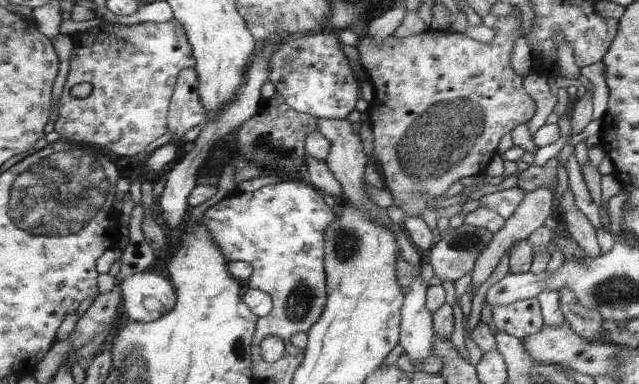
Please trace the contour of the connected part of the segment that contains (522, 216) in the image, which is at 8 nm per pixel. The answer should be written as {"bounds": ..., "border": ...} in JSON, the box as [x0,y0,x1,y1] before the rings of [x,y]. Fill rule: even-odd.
{"bounds":[469,188,557,294],"border":[[[537,188],[527,192],[522,204],[505,223],[504,229],[495,233],[494,240],[488,245],[488,248],[483,250],[482,254],[478,256],[474,270],[471,272],[471,283],[469,286],[474,289],[474,294],[478,291],[478,288],[491,277],[491,274],[498,268],[503,256],[510,250],[516,241],[530,238],[538,228],[541,226],[544,227],[544,223],[548,221],[548,218],[557,215],[553,212],[554,200],[556,200],[554,192],[545,188]]]}

